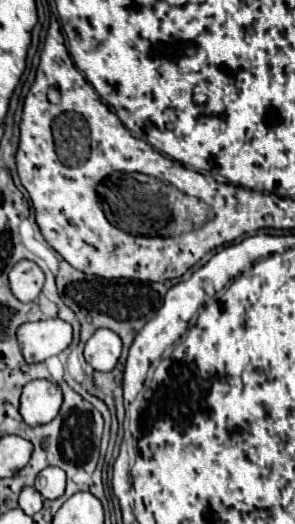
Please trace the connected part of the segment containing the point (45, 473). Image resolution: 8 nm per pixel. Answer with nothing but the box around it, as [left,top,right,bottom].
[36,466,66,500]

